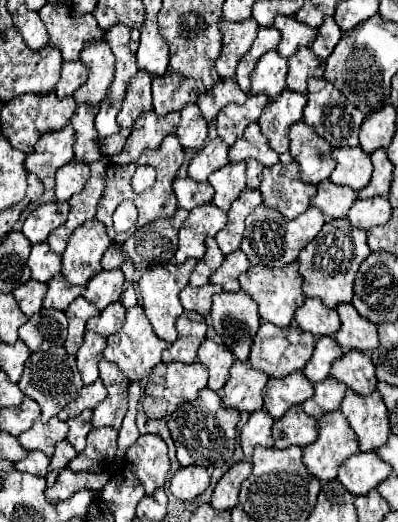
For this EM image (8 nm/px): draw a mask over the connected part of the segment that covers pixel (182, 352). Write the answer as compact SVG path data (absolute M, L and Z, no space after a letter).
M183 313L177 319L177 331L179 331L179 339L167 349L163 351L163 361L165 363L173 363L173 361L181 361L181 363L193 363L197 361L197 349L201 345L201 341L205 339L205 319L201 315L193 315L193 313Z

